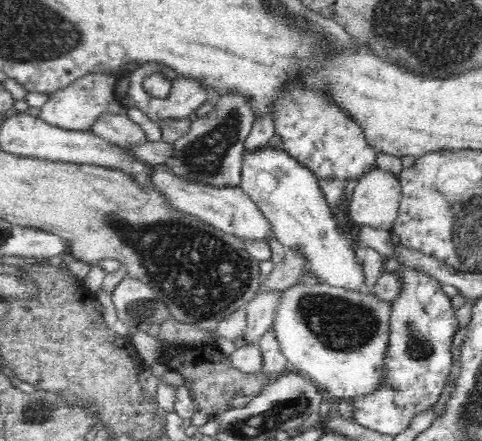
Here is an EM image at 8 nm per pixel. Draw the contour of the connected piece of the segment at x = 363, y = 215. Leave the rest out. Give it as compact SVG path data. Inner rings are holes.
M376 166L358 179L352 192L352 198L346 206L346 215L348 219L352 218L356 225L366 224L392 231L400 201L401 182L399 177Z

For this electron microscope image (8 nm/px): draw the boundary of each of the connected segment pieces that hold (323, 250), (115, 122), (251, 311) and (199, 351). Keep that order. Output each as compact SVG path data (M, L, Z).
M262 144L262 148L254 148L254 150L248 150L244 146L242 158L240 158L240 172L240 189L252 202L256 203L263 215L271 222L278 241L290 248L303 250L307 256L306 267L315 272L324 283L340 286L346 290L363 290L364 276L361 262L356 261L354 247L352 247L356 240L352 239L350 232L338 233L337 222L334 221L330 206L319 187L318 177L306 165L298 162L280 147L273 148Z
M103 112L92 126L91 131L113 145L144 144L146 133L128 115Z
M261 289L256 296L245 305L248 326L244 338L247 343L259 342L260 336L272 326L278 307L282 304L284 291L280 289Z
M208 330L206 339L200 344L189 344L189 342L166 342L162 343L162 354L158 362L165 364L165 369L176 372L180 378L188 382L190 386L192 404L195 410L203 415L214 416L222 414L230 409L230 401L237 396L259 395L261 390L274 382L280 373L263 374L263 372L250 373L236 368L231 361L230 355L218 349L215 344L218 334L215 330Z

